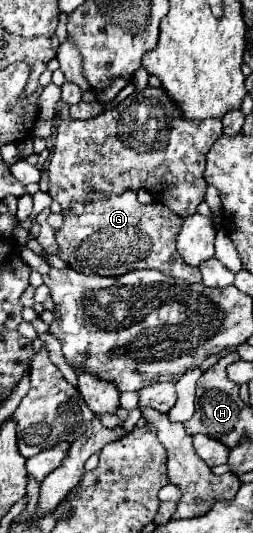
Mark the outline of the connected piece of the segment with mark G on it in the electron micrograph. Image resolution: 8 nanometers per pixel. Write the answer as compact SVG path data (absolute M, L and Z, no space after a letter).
M125 191L119 197L117 195L103 197L101 193L97 193L97 197L93 197L93 199L95 201L85 203L85 205L75 203L71 213L65 217L63 227L55 233L57 243L61 247L59 257L71 269L85 273L85 275L109 275L109 277L123 275L123 273L129 273L135 269L157 269L169 277L177 277L177 279L185 279L185 281L201 281L199 269L187 267L175 249L175 239L179 235L179 221L183 221L177 213L171 213L171 209L167 209L159 201L141 205L133 191Z

